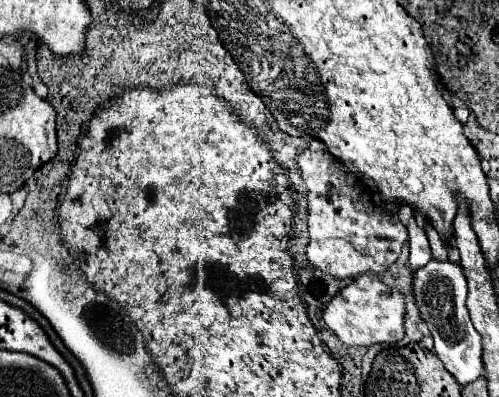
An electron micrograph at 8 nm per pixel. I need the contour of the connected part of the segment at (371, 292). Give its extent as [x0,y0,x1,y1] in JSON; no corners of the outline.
[323,275,405,347]

